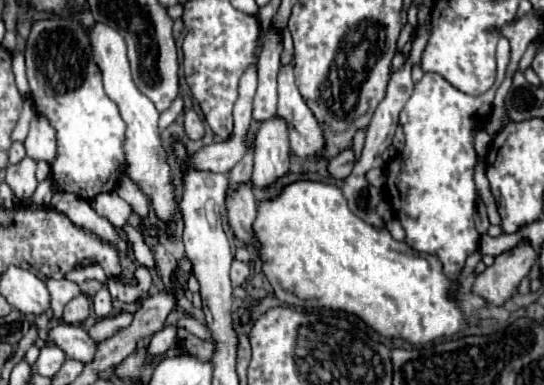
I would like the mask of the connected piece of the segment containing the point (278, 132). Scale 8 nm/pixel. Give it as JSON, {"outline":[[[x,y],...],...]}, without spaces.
{"outline":[[[281,118],[265,120],[255,138],[255,168],[251,182],[257,188],[269,188],[289,172],[287,124]]]}

